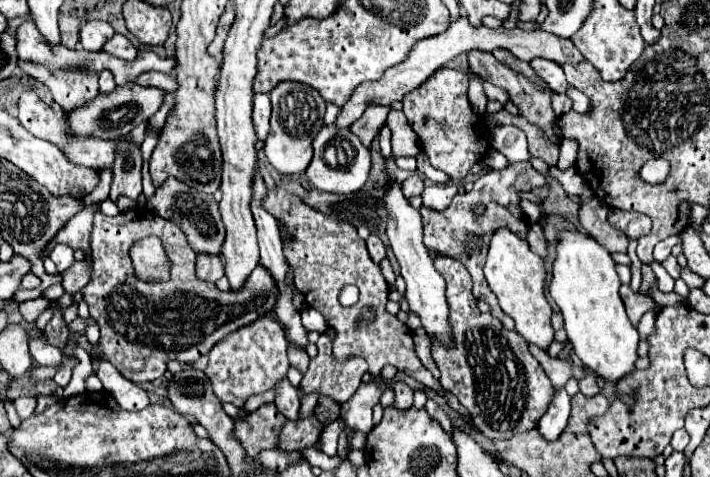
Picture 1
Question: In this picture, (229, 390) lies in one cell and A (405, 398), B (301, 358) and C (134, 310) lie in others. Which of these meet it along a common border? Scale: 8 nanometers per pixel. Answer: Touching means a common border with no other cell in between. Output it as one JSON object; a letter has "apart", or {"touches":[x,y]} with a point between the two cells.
{"A":"apart","B":{"touches":[287,351]},"C":{"touches":[238,329]}}

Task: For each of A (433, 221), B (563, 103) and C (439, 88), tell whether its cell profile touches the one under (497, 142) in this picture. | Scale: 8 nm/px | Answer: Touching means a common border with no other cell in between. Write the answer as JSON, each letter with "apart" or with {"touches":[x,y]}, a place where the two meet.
{"A":{"touches":[519,162]},"B":"apart","C":{"touches":[489,139]}}

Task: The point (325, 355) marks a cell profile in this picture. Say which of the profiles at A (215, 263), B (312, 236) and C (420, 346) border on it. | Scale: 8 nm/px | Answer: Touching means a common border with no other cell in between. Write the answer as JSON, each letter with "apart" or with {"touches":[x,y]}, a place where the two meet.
{"A":"apart","B":{"touches":[349,358]},"C":"apart"}

